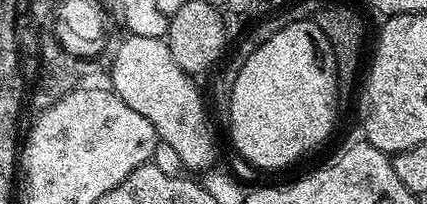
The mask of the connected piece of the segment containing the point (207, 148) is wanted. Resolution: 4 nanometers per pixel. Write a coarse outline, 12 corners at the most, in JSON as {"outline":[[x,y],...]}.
{"outline":[[125,35],[111,91],[181,165],[207,173],[216,144],[193,77],[164,38]]}

